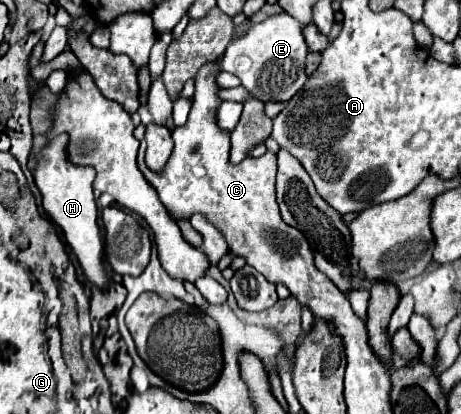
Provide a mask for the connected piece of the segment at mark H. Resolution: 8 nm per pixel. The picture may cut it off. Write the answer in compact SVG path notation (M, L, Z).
M66 134L54 136L44 142L42 154L38 154L38 170L34 170L36 186L42 194L42 208L64 230L64 238L76 254L86 278L96 286L108 286L106 272L102 268L102 234L98 228L98 208L94 202L92 182L96 176L94 166L78 166L70 162L66 154Z

